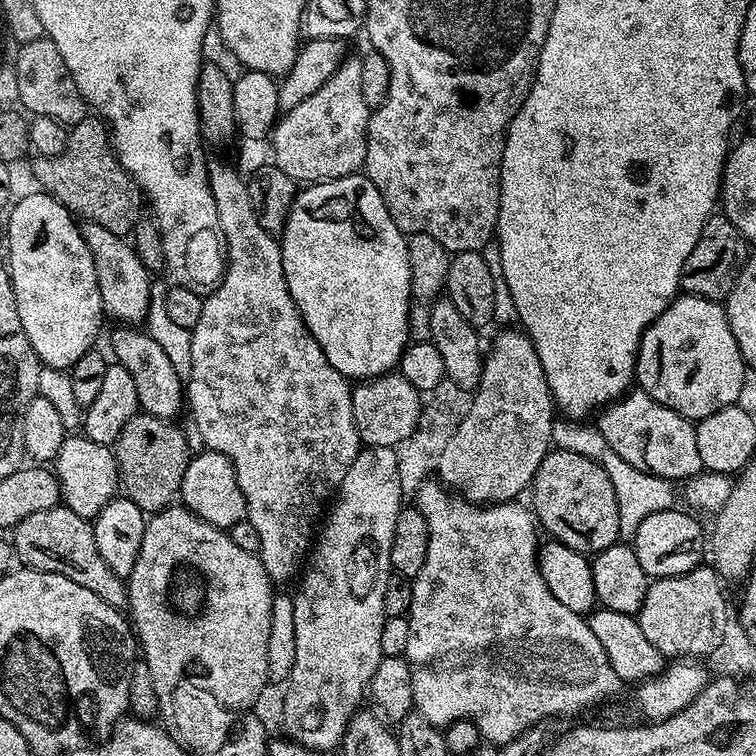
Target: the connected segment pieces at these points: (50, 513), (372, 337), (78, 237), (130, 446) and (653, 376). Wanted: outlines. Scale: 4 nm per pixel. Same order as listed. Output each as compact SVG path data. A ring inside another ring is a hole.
M57 506L22 518L22 522L11 529L10 543L15 559L23 567L62 574L70 578L70 582L78 582L78 586L86 586L86 590L98 594L102 602L121 610L128 608L127 583L106 566L102 554L98 554L91 523L74 514L74 510Z
M357 174L301 187L292 199L288 220L284 223L284 230L278 239L282 254L282 270L286 274L286 286L290 286L290 298L294 298L304 319L304 325L310 330L314 342L318 342L318 346L322 346L322 354L326 354L330 366L334 366L334 370L338 370L352 382L372 380L376 376L385 376L387 372L393 371L399 365L400 356L410 343L408 335L408 306L412 303L410 258L408 257L408 241L405 233L400 231L394 218L390 218L390 210L386 210L386 202L382 202L382 194L378 194L374 182L370 182L368 177L363 174Z
M43 190L35 191L36 192L26 193L16 205L13 203L11 207L7 209L7 211L9 210L8 261L6 261L8 277L12 280L12 289L16 295L18 318L22 318L22 330L26 330L26 338L30 338L30 346L34 346L34 354L39 358L41 365L45 368L63 368L65 370L71 370L74 366L74 362L78 362L78 358L82 358L82 354L93 351L95 344L92 343L100 336L100 323L105 323L106 320L104 307L100 301L100 295L98 294L98 278L94 274L94 258L90 254L90 250L86 246L86 242L80 233L81 225L77 223L72 213L66 210L66 206L59 204L53 196L49 196L48 193Z
M139 411L126 426L122 426L114 451L123 495L145 514L161 512L179 497L190 453L185 429L180 429L176 422Z
M680 294L642 334L636 355L634 380L639 391L650 394L650 398L662 406L672 408L688 420L699 422L741 399L739 396L744 392L744 372L746 373L746 365L740 357L738 342L734 342L725 305L701 296Z

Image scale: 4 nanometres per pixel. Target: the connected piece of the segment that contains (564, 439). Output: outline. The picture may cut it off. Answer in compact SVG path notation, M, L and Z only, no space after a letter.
M566 418L555 419L552 423L551 438L553 445L571 453L580 453L591 461L598 462L609 475L613 483L614 496L618 501L619 530L621 537L626 540L633 539L642 524L643 519L652 513L658 513L675 505L673 485L654 475L652 472L640 471L630 462L625 462L613 449L609 442L603 438L599 429L593 425L586 426L582 422L573 422Z

